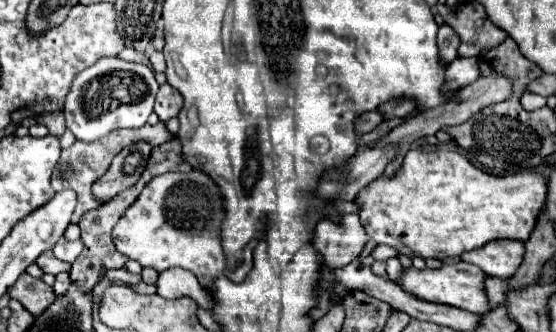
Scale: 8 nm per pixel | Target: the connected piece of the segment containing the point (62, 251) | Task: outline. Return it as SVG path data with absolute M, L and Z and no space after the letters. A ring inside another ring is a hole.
M61 238L61 240L55 244L53 254L55 254L57 258L65 260L65 262L73 262L73 260L75 260L75 258L81 254L81 250L83 250L81 240L77 240L77 242L69 242L69 240Z

